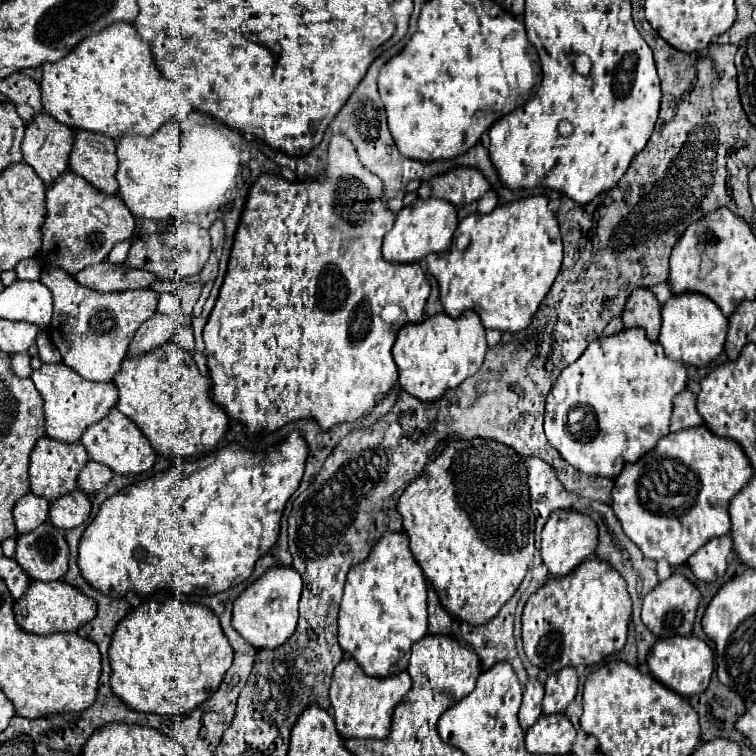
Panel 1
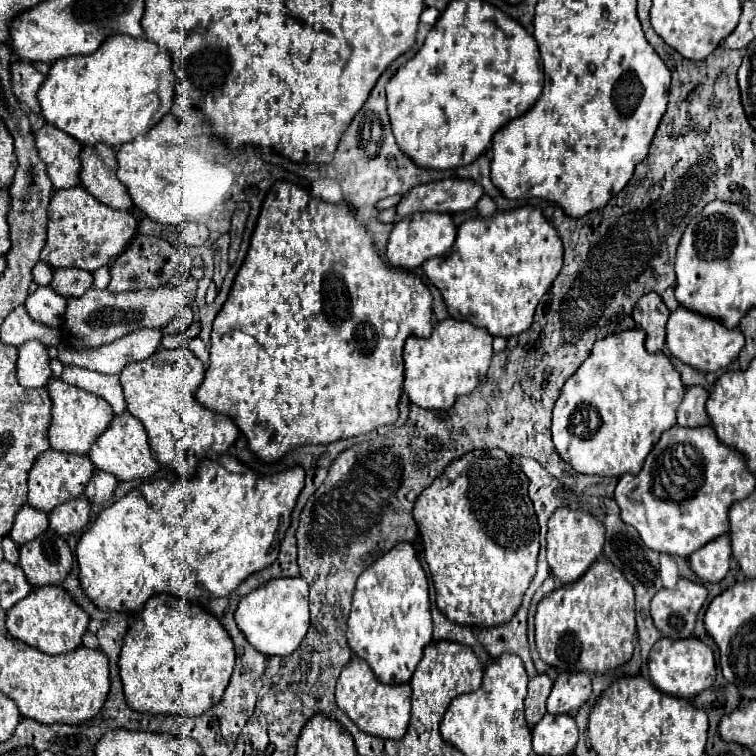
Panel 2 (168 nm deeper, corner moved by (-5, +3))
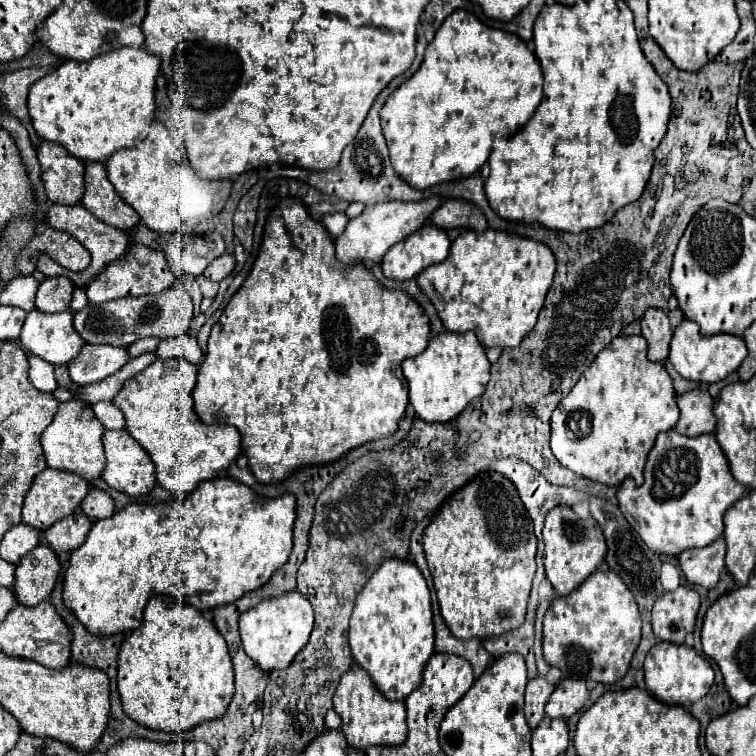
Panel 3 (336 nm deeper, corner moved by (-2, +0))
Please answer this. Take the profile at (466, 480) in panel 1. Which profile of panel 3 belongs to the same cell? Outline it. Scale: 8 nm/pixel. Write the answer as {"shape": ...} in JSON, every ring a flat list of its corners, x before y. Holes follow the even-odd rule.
{"shape":[[479,473,463,485,427,525,423,533,423,547,433,577,433,587,441,607,441,615,457,639,489,639,517,629,525,621,531,581,535,575,537,539,533,521,517,497,515,485,501,473]]}

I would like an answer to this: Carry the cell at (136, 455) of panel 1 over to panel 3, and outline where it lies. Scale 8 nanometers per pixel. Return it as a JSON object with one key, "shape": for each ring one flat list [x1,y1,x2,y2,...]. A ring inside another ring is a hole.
{"shape":[[105,431,103,435,103,445,105,445,105,457,107,457,107,465,103,469,103,479,105,483,115,489,121,491,129,497,141,497,145,493,149,493,155,487,155,465,151,461,151,457,145,453,145,449,125,431]]}

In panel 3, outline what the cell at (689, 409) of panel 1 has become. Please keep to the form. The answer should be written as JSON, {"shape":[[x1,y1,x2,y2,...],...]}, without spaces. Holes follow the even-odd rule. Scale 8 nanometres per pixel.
{"shape":[[693,389,677,397,677,407,681,411,675,431,681,435,703,435,715,431,715,413,713,413,713,397,703,389]]}

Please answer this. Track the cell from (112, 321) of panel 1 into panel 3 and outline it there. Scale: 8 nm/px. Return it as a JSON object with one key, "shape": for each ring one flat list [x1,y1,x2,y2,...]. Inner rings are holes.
{"shape":[[169,287,159,295,113,299,101,305,87,305,83,311,75,313,75,331,85,343,109,343,127,347,143,337,169,339,189,333,193,319,193,303,187,291,179,287]]}

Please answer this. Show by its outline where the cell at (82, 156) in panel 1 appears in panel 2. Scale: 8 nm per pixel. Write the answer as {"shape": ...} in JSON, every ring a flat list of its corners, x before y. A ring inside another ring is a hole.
{"shape":[[108,144,84,146,80,162,82,162,80,182,94,198,118,210,132,210,132,198,126,194,126,188,120,184,116,176,118,162,116,150,112,146]]}

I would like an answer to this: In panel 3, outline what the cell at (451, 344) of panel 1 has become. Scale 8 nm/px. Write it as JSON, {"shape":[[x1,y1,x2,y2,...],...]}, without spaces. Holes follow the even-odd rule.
{"shape":[[449,331,439,333,437,337,431,339,429,347,421,355,409,357,401,363,405,381,409,385,409,403,413,405,415,415,427,423,445,423,445,421,457,417,475,397,485,393,485,385,489,383,489,367,491,367,491,363,485,357,485,347,477,341,473,331,463,333,463,335,449,333]]}

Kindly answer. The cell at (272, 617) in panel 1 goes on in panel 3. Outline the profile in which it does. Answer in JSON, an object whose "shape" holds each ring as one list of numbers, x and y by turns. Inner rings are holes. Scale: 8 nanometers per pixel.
{"shape":[[299,591,265,599,257,607,245,611,239,621,243,649,253,659,253,663,263,671,287,669,293,657,307,645,311,629,313,629,313,607]]}

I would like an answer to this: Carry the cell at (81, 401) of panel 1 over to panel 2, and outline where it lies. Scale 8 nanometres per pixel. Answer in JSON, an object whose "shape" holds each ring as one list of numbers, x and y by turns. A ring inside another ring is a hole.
{"shape":[[52,376,48,380,48,392,50,392,50,400,52,400,52,424,48,430,48,438,50,438,50,446,60,450,60,452,74,452,74,454,86,454,88,448,92,446,92,442,100,436,100,432,104,432,114,416,112,406,92,394,86,392,78,386,70,386,66,384,62,378]]}

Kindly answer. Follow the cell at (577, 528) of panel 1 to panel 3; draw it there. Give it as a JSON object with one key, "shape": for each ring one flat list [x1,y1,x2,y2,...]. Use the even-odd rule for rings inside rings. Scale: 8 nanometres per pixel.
{"shape":[[559,505,547,513,543,539,545,539,545,555,543,555,545,575,559,595,569,595,605,561,607,543,599,523,591,515,579,517,571,507]]}

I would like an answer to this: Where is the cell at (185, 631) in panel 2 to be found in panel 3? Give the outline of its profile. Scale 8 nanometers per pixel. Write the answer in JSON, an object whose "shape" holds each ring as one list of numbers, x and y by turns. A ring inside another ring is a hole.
{"shape":[[173,597,149,599,143,623,123,641,117,663,123,711,155,731,183,733,203,721,223,717,235,693,235,675,225,639,197,609]]}

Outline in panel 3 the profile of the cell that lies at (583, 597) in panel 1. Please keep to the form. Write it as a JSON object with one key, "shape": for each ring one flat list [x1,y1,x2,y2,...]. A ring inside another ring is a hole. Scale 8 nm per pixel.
{"shape":[[607,567,597,569,571,595,557,597,545,613,543,653,549,665,561,669,563,677,615,683,625,677,639,641,637,601,621,577]]}

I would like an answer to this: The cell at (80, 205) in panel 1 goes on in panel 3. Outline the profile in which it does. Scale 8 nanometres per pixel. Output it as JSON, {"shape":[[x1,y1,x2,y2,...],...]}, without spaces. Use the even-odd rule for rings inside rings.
{"shape":[[57,203,49,205,49,209,47,209,47,223,49,223,53,229,65,231,65,233,69,233,71,237,75,237,75,239,91,253,91,263,89,263,89,267,83,269,83,271,79,271,79,273,65,271,61,265,57,265,57,263,55,263,53,259,49,259,47,255,41,255,41,257,39,257,37,269,39,269,41,273,45,273,47,277,59,277,59,275,63,275,63,277,71,279,75,287,85,287,105,265,109,265,111,261,115,261,115,259,119,259,119,257,123,257,125,251,127,251,127,247,129,247,129,235,127,235,127,233,105,225,105,223,99,221,97,217,93,217,87,209,83,209,83,205,57,205]]}

